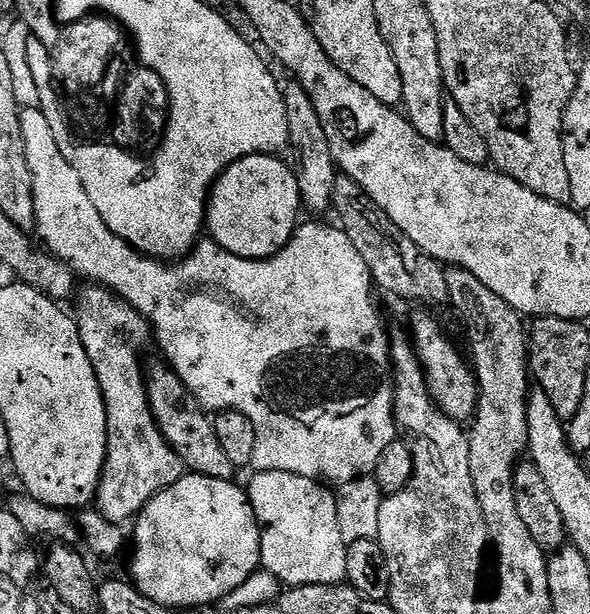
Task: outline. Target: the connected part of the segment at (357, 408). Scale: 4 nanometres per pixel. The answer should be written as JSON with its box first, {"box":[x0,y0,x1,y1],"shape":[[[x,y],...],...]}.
{"box":[20,107,398,485],"shape":[[[25,107],[20,113],[20,124],[22,125],[22,137],[26,141],[26,161],[30,165],[30,173],[32,174],[32,184],[34,185],[36,210],[36,226],[40,231],[43,246],[47,248],[51,254],[60,259],[65,266],[72,269],[77,276],[85,275],[88,281],[101,287],[108,288],[109,291],[119,295],[120,298],[125,299],[134,309],[138,309],[138,313],[142,313],[142,317],[147,319],[153,332],[155,342],[160,342],[160,347],[164,350],[164,355],[167,362],[170,364],[173,371],[180,380],[188,386],[190,393],[196,400],[199,401],[201,407],[209,413],[219,413],[222,411],[237,411],[238,413],[246,413],[246,417],[250,417],[250,421],[254,421],[254,433],[256,434],[256,452],[254,453],[254,461],[252,467],[256,471],[281,471],[282,473],[298,473],[298,477],[310,477],[311,479],[318,479],[325,485],[339,485],[342,483],[349,483],[355,479],[362,479],[371,476],[378,465],[378,457],[382,457],[383,451],[386,450],[386,445],[397,442],[398,439],[398,424],[396,421],[396,405],[394,403],[394,391],[396,386],[392,380],[392,345],[390,342],[389,328],[384,328],[384,319],[380,316],[380,311],[376,308],[376,299],[372,296],[374,292],[374,284],[372,281],[372,274],[366,265],[366,261],[362,261],[362,253],[358,253],[358,249],[354,249],[354,241],[350,241],[350,237],[346,237],[346,233],[341,231],[339,226],[332,225],[327,227],[324,223],[307,223],[301,222],[297,226],[296,231],[290,237],[290,241],[285,245],[277,255],[271,255],[269,259],[243,259],[229,251],[223,251],[216,243],[211,241],[201,241],[179,261],[161,261],[158,259],[151,259],[148,255],[143,255],[138,249],[131,247],[129,243],[124,241],[122,237],[118,237],[110,229],[110,225],[106,225],[106,221],[102,221],[102,213],[98,213],[98,209],[94,209],[94,201],[90,201],[90,197],[86,193],[86,185],[82,185],[82,177],[78,177],[78,169],[74,169],[74,165],[70,165],[70,161],[66,161],[66,157],[62,155],[62,149],[58,147],[58,141],[54,137],[54,129],[50,129],[50,121],[46,121],[46,113],[40,107]]]}

